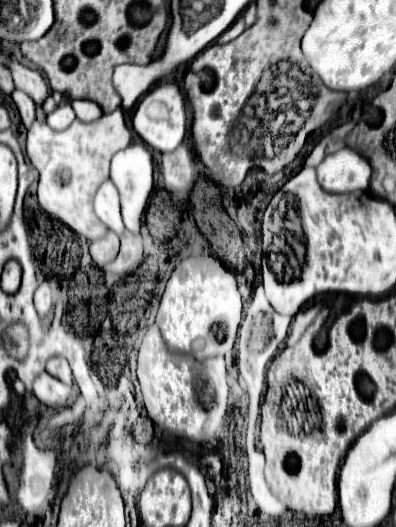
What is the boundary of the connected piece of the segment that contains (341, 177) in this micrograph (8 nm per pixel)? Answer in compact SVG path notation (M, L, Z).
M343 147L327 155L317 167L317 177L323 189L331 193L351 193L369 189L371 165L351 147Z

